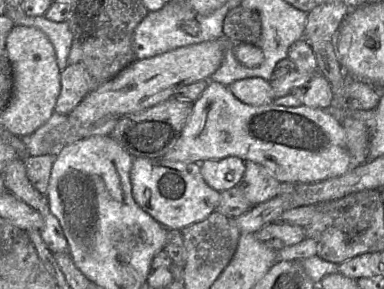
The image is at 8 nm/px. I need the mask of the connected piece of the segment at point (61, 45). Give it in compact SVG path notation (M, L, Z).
M25 16L20 25L40 29L49 38L56 53L57 65L62 72L68 65L68 57L73 42L73 34L68 21L54 22L45 16Z

